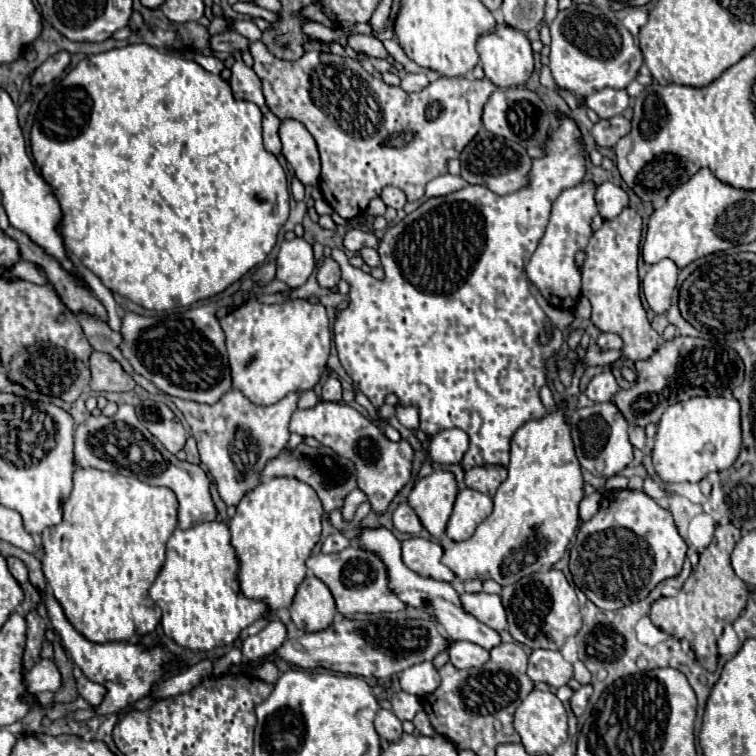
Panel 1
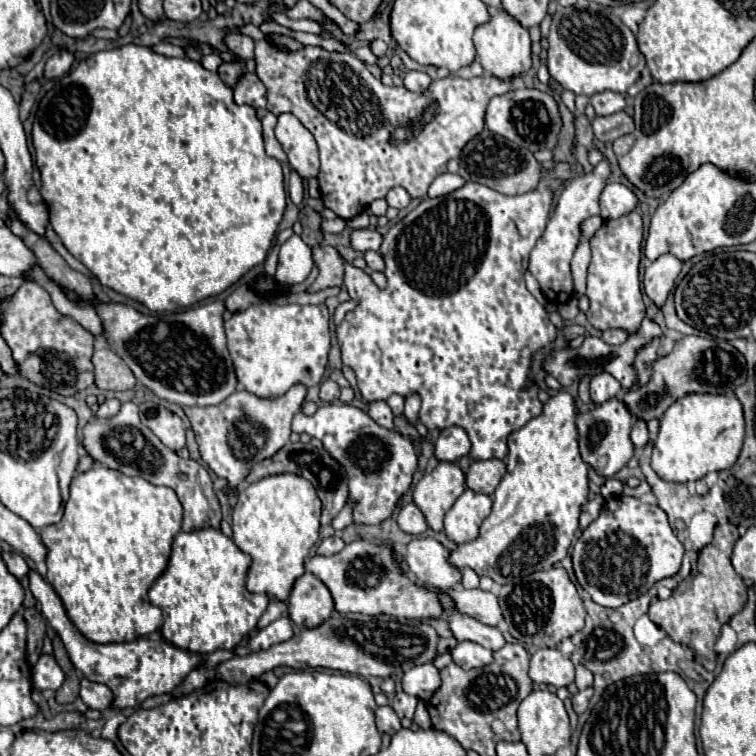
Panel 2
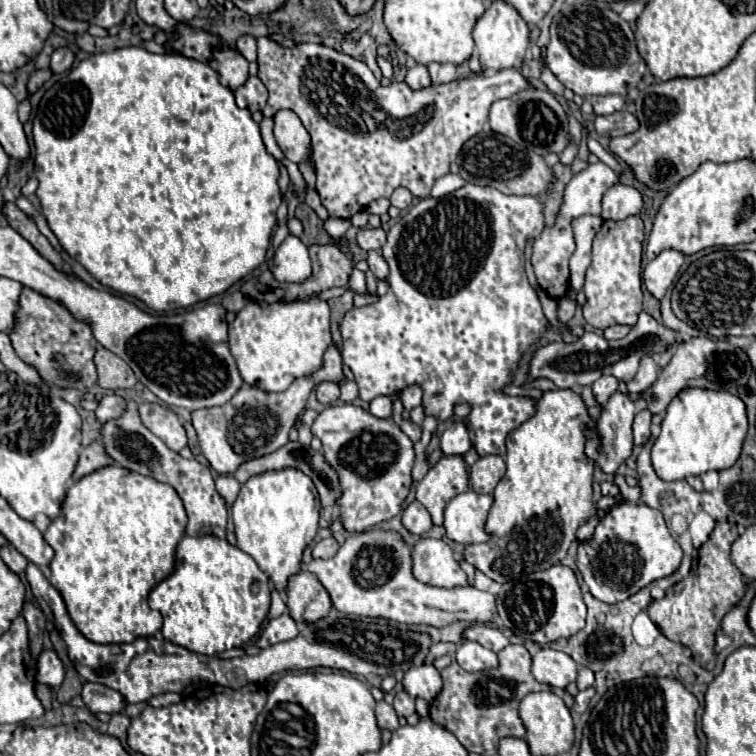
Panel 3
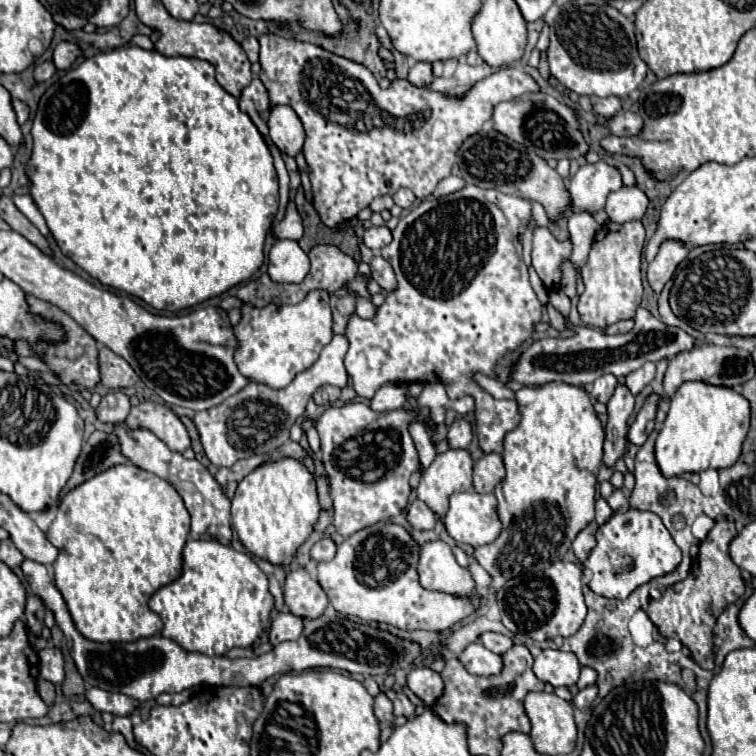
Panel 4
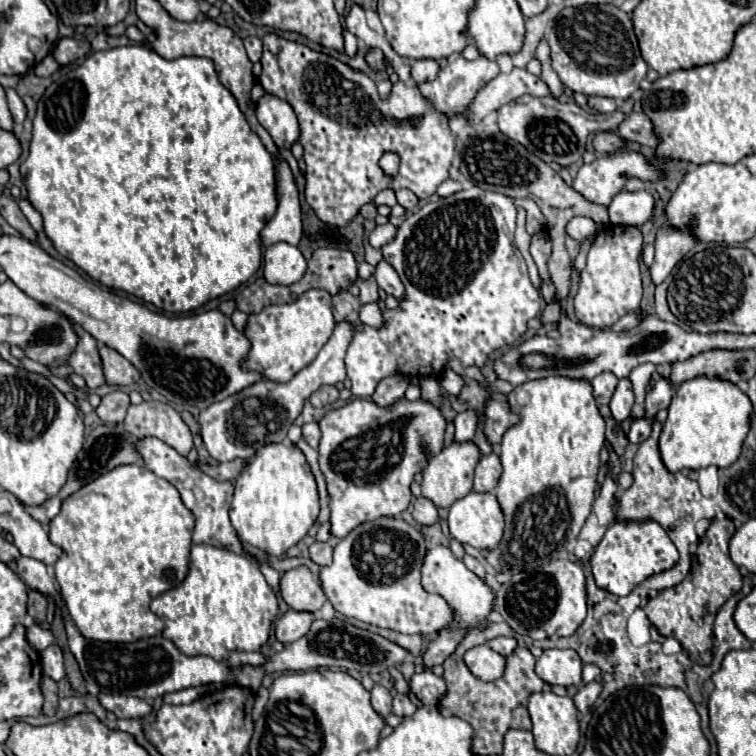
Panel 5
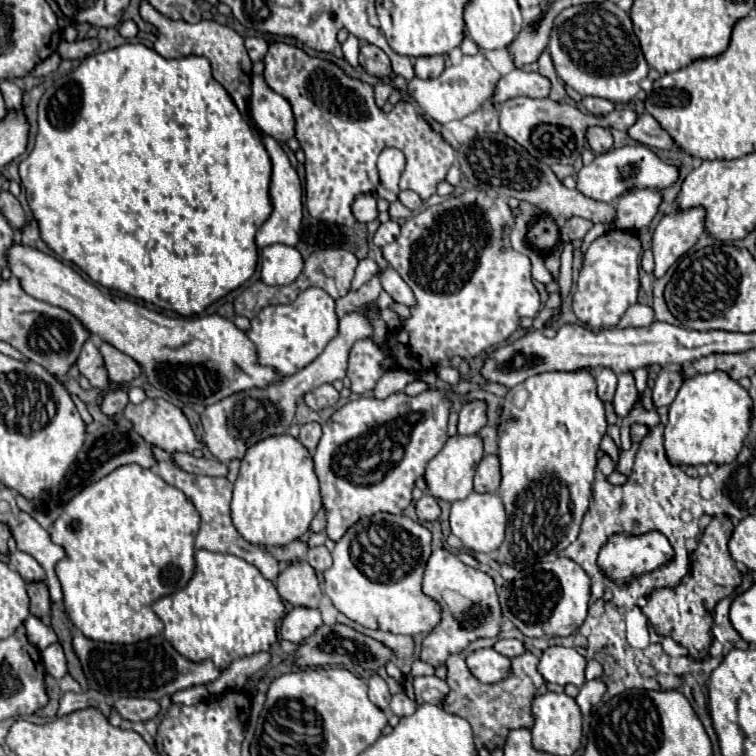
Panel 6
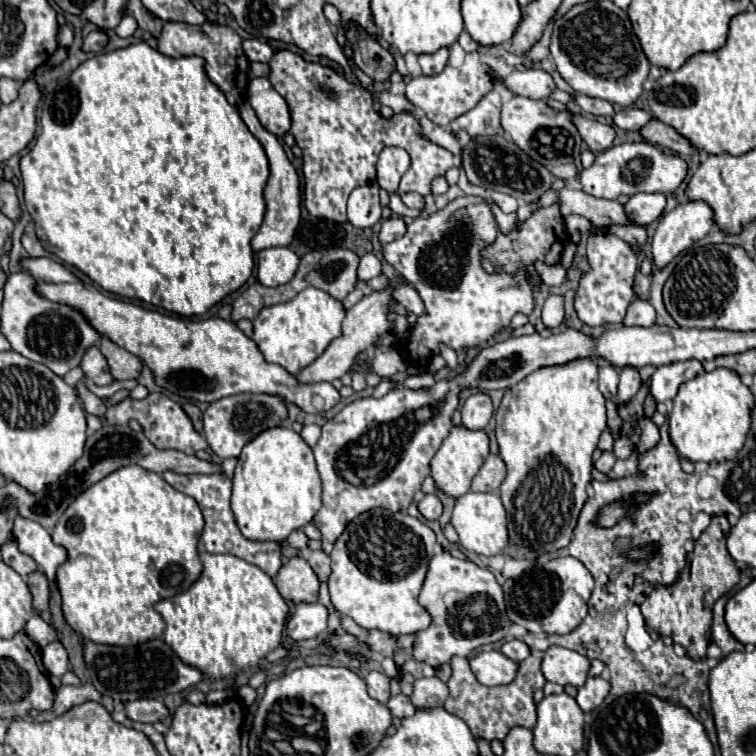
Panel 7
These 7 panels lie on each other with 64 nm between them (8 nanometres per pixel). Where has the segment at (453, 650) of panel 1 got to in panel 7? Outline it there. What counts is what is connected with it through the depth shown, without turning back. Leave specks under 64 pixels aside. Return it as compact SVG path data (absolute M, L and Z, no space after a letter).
M482 652L470 658L470 666L478 682L484 686L504 686L516 678L518 664L506 658L502 652Z

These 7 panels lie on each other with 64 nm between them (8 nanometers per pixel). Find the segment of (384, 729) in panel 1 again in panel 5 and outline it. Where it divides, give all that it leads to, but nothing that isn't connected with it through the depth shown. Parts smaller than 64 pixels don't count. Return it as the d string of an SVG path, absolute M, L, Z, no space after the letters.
M374 684L374 688L370 690L372 696L372 706L380 716L388 716L392 712L392 696L388 692L388 688L384 688L382 684Z

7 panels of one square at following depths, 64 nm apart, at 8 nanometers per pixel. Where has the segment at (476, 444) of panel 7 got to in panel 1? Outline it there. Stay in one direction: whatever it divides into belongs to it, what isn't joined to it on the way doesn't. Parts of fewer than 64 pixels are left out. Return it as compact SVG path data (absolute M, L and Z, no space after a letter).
M434 470L430 476L420 478L414 484L408 502L434 538L440 538L446 532L446 522L452 514L456 494L458 482L448 470Z

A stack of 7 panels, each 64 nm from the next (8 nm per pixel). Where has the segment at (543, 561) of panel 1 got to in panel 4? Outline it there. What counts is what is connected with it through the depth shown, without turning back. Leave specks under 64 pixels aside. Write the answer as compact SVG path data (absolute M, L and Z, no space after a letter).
M548 382L544 386L532 388L524 386L514 394L520 410L520 424L504 436L502 460L506 466L506 476L496 486L494 494L498 498L498 518L502 520L502 534L488 546L474 550L474 558L492 578L514 578L526 572L540 572L552 562L562 560L570 550L572 540L580 532L576 520L582 508L582 528L594 520L596 502L596 474L602 462L604 426L600 424L592 400L584 388Z

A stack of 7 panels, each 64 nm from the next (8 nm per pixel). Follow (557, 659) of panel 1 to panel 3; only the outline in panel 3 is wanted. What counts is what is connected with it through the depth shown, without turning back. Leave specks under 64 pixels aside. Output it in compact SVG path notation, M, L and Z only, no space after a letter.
M542 648L534 656L532 674L538 682L544 682L554 688L566 688L570 682L576 682L578 664L566 652Z

